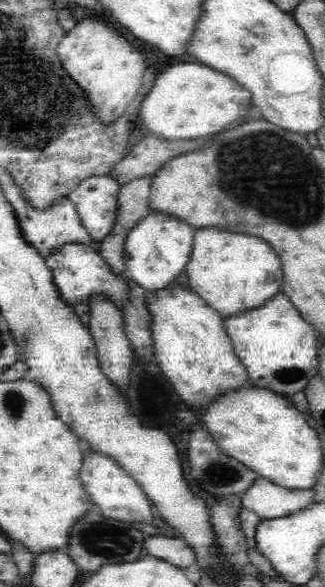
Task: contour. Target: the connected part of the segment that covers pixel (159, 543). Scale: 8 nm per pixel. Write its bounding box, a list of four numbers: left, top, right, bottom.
[143,537,193,570]

